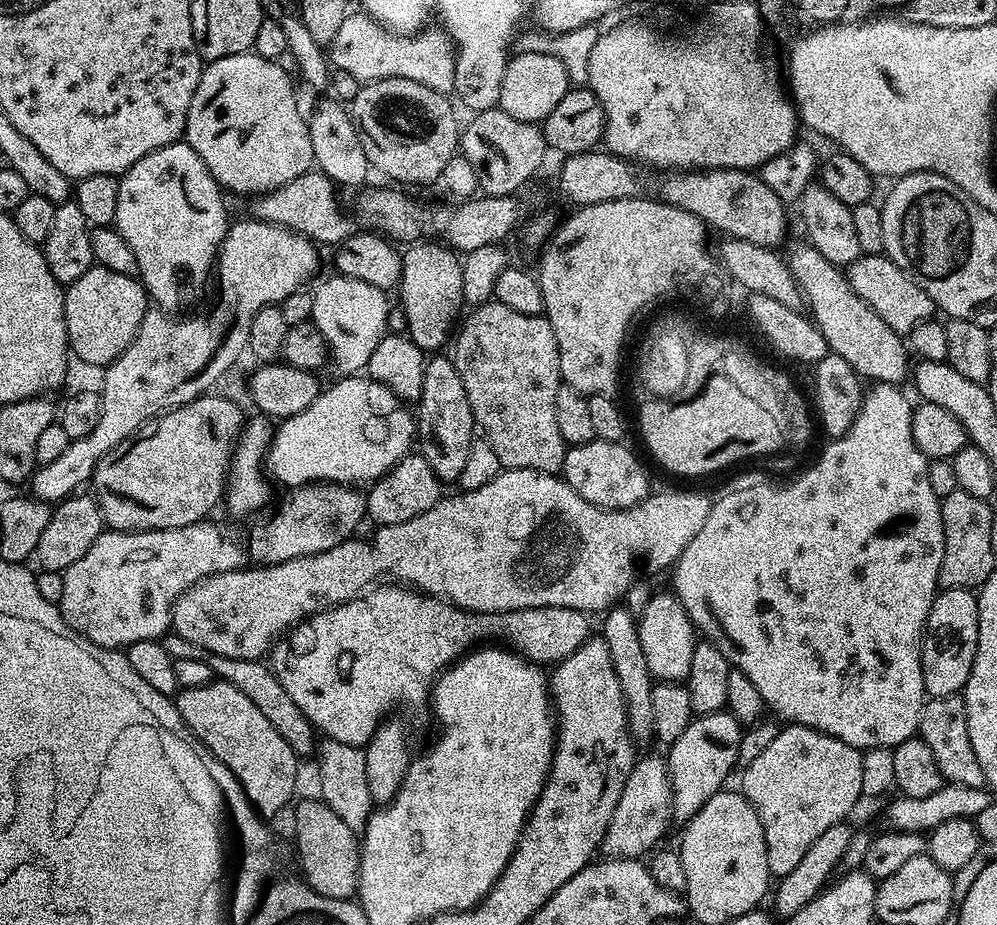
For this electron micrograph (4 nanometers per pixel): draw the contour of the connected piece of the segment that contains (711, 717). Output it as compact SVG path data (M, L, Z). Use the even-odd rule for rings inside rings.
M727 710L711 712L693 718L686 730L667 749L668 777L672 783L672 820L687 822L706 806L714 794L718 794L727 784L732 767L738 764L738 746L742 726Z

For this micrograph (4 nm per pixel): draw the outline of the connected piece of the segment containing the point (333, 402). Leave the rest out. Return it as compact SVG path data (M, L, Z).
M367 374L337 381L321 390L302 414L275 425L266 457L267 471L275 483L288 484L289 489L317 482L368 486L413 451L418 436L416 416L408 413L405 401Z

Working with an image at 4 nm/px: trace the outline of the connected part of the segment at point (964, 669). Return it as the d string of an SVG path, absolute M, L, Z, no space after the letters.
M945 588L937 591L930 606L928 621L924 627L924 643L920 645L924 690L929 697L955 696L963 693L974 666L974 654L978 650L978 602L977 593L971 588Z

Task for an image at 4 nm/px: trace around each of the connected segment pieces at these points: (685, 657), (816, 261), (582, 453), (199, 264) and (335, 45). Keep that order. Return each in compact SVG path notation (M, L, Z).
M671 590L653 591L650 602L638 618L638 639L642 641L642 654L653 681L684 682L690 674L690 662L698 643L698 633L692 620L686 614L682 602Z
M807 242L796 244L786 252L786 261L804 296L812 323L822 330L822 338L826 338L829 353L846 358L856 375L865 381L903 385L903 380L907 381L910 376L910 349L905 337L890 330L868 301L854 294L847 275L837 265L826 262Z
M592 440L589 444L573 444L565 451L562 478L586 502L600 508L629 508L640 504L650 495L648 476L640 465L640 460L627 448L627 443Z
M187 142L168 144L165 148L146 154L130 170L119 177L118 214L114 225L117 232L126 238L126 246L134 250L138 258L138 276L148 294L148 299L157 309L169 314L180 314L200 296L204 283L209 283L220 251L220 244L226 238L230 217L224 205L225 193L206 170L202 158L194 154Z
M350 12L328 45L331 65L358 78L361 84L390 77L406 78L447 96L457 87L456 53L452 38L443 29L430 26L421 32L405 34L377 23L363 12Z

